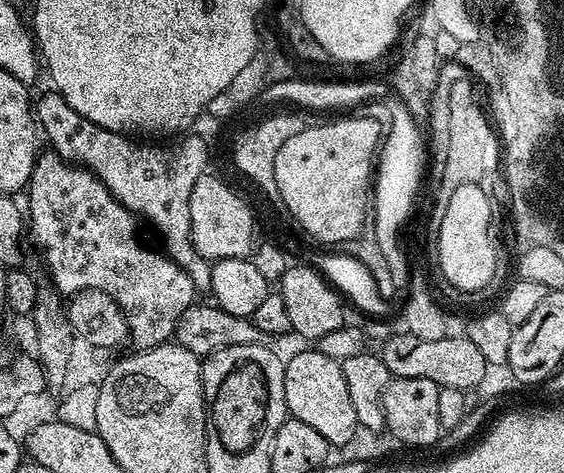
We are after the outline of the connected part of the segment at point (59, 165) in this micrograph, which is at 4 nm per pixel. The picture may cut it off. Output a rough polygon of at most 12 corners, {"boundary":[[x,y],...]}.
{"boundary":[[46,150],[28,232],[54,284],[102,284],[159,348],[192,278],[87,168]]}

